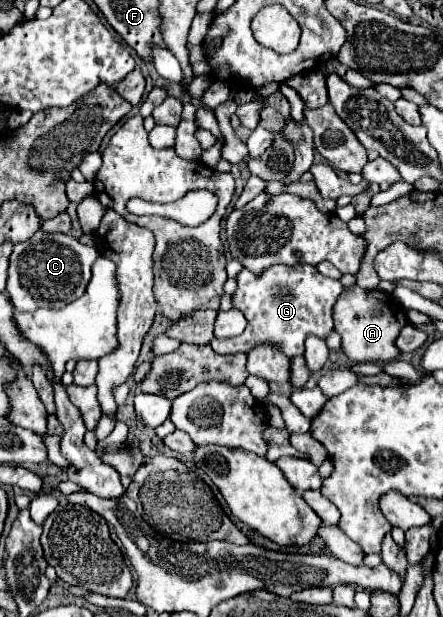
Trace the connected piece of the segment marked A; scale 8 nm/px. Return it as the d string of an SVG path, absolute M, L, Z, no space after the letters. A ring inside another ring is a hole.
M358 285L344 287L338 301L332 307L334 331L342 337L342 351L356 363L388 363L398 359L400 349L396 347L396 337L400 329L408 323L404 307L390 295L378 289L360 289Z

